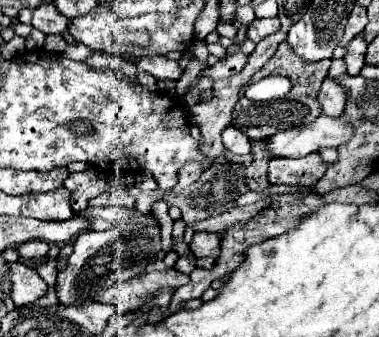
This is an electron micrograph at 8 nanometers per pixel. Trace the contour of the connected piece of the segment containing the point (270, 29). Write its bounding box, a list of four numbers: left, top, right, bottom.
[248,18,280,42]

